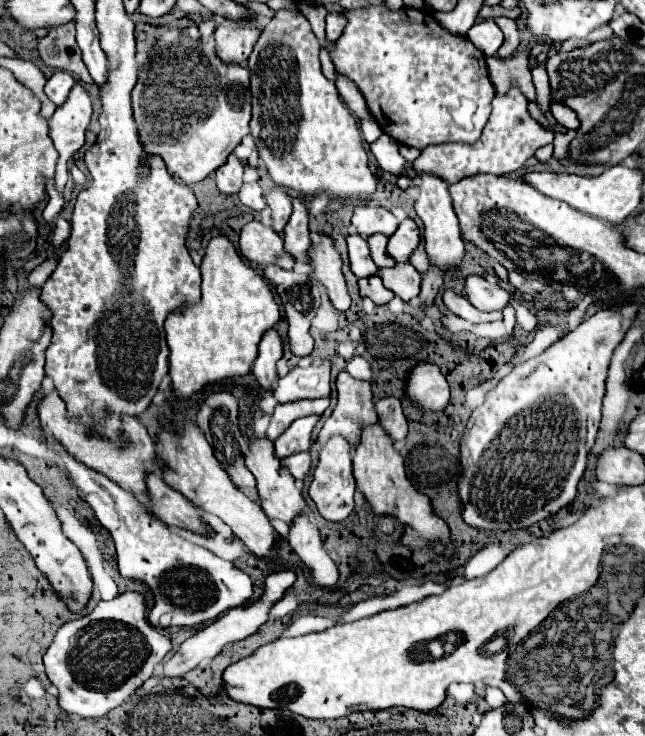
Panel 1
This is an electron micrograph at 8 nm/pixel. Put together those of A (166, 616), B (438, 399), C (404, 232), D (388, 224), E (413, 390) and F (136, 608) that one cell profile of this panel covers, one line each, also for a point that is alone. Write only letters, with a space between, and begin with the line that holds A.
A
B E
C
D
F

